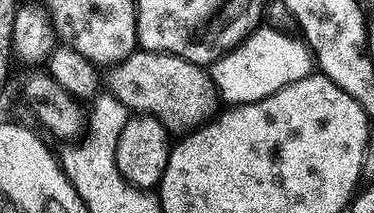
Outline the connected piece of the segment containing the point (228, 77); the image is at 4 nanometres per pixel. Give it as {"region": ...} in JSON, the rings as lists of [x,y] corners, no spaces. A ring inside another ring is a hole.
{"region":[[[259,27],[247,39],[243,39],[230,53],[225,53],[211,66],[213,85],[217,88],[218,98],[236,107],[267,99],[283,87],[308,77],[314,72],[315,62],[309,46],[302,40],[287,37],[277,29]]]}

